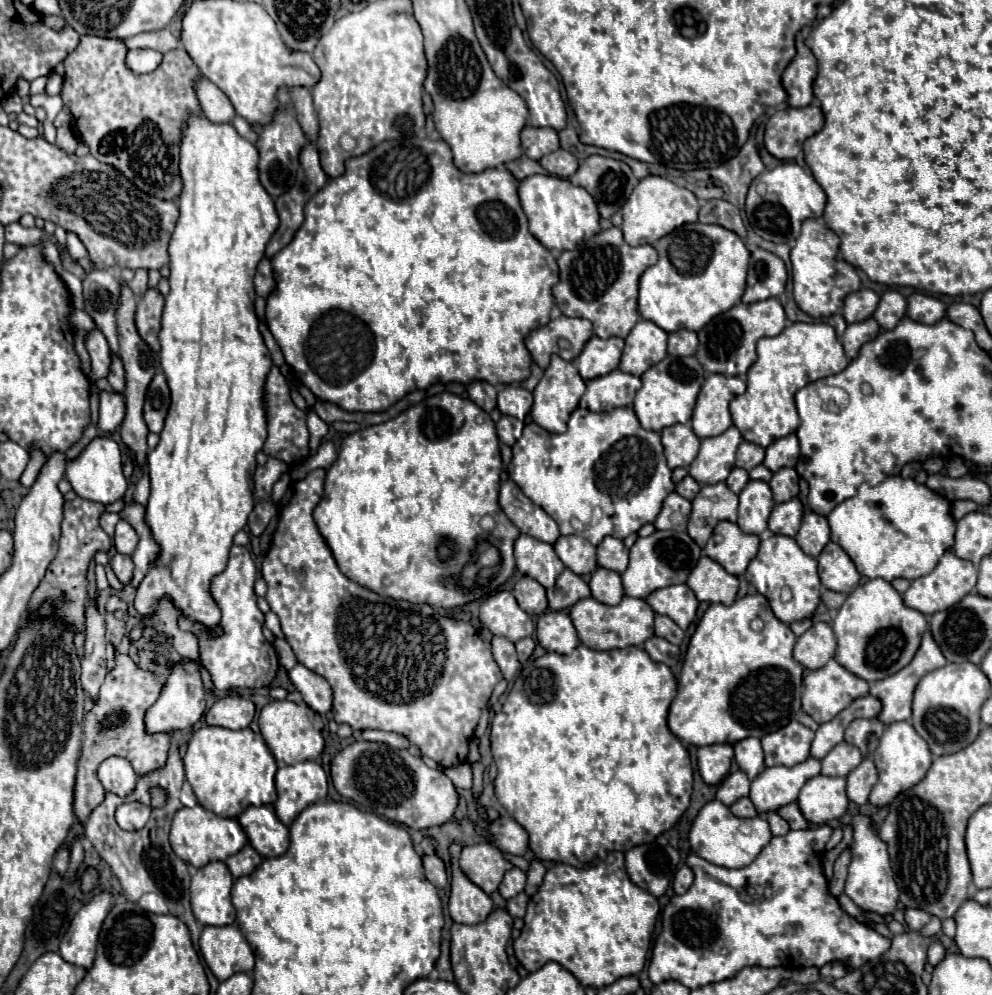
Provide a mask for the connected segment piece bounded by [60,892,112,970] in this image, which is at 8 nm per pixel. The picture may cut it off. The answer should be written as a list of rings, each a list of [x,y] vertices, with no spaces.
[[[100,892],[92,896],[92,900],[76,912],[68,932],[60,942],[60,954],[66,962],[72,962],[86,970],[92,966],[98,934],[110,908],[112,908],[112,894]]]

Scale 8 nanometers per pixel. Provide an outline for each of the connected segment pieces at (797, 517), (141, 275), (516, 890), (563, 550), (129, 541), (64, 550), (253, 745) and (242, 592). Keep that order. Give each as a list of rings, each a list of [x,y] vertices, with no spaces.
[[[792,498],[788,502],[778,504],[772,510],[768,530],[772,534],[786,534],[786,536],[796,536],[798,528],[802,524],[802,502],[798,498]]]
[[[136,270],[134,278],[128,282],[128,286],[132,288],[132,292],[136,296],[142,296],[148,290],[148,274],[146,274],[146,270]]]
[[[510,868],[506,874],[504,874],[504,880],[500,884],[500,894],[508,900],[516,894],[520,894],[526,886],[526,874],[520,870],[520,868]]]
[[[578,534],[560,536],[554,542],[554,550],[556,550],[558,558],[564,562],[564,566],[580,576],[590,574],[598,568],[596,548],[592,544],[588,544],[588,540]]]
[[[120,520],[118,526],[116,526],[116,536],[114,536],[114,546],[120,554],[132,554],[134,548],[138,546],[138,534],[136,530],[126,522],[126,520]]]
[[[74,498],[70,502],[64,504],[64,520],[62,520],[62,534],[60,534],[60,546],[58,546],[58,554],[54,558],[54,562],[48,566],[48,572],[44,576],[44,580],[40,582],[40,586],[34,590],[32,600],[28,604],[30,610],[38,608],[44,600],[52,598],[54,600],[54,608],[56,608],[56,620],[58,622],[66,622],[70,624],[78,634],[76,634],[76,648],[78,648],[78,656],[84,656],[84,634],[82,634],[82,626],[84,626],[84,606],[88,602],[88,578],[86,578],[86,570],[88,564],[92,560],[92,556],[96,552],[108,552],[112,546],[112,540],[108,538],[108,534],[100,528],[100,516],[104,512],[104,506],[98,502],[90,502],[84,498]]]
[[[202,726],[192,732],[184,756],[186,780],[192,786],[200,806],[226,818],[238,818],[248,806],[274,804],[276,768],[276,760],[264,738],[250,728],[228,730],[220,726]]]
[[[232,546],[228,566],[224,568],[224,572],[214,576],[210,584],[210,594],[222,612],[222,618],[220,618],[222,634],[210,636],[204,624],[196,624],[188,620],[188,616],[178,618],[180,630],[192,632],[200,640],[200,662],[210,672],[214,688],[218,690],[264,688],[264,686],[270,686],[270,682],[276,676],[278,656],[274,646],[262,636],[264,614],[256,606],[254,582],[256,582],[256,566],[254,566],[254,560],[250,558],[248,548]]]

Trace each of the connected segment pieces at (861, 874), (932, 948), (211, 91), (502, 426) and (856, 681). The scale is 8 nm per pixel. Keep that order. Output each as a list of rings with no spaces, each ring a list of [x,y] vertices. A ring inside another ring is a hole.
[[[856,816],[852,820],[852,826],[854,826],[852,862],[848,866],[848,878],[846,878],[844,894],[848,894],[854,900],[854,904],[862,910],[872,910],[872,912],[878,912],[880,916],[890,914],[890,912],[894,912],[894,908],[898,904],[898,886],[894,882],[886,844],[872,830],[868,816]]]
[[[932,942],[928,946],[928,962],[932,966],[936,966],[942,958],[944,958],[944,946],[942,946],[942,942]]]
[[[200,74],[200,78],[194,82],[194,90],[200,102],[200,108],[206,118],[212,122],[230,122],[234,116],[234,106],[226,98],[226,94],[214,86],[208,78]]]
[[[502,416],[502,420],[496,424],[496,428],[498,428],[498,438],[504,442],[504,444],[508,444],[508,446],[512,446],[514,442],[516,442],[516,438],[514,438],[514,434],[512,434],[512,422],[508,420],[508,416]]]
[[[828,660],[826,666],[818,670],[808,670],[804,676],[804,692],[802,692],[802,710],[810,714],[818,724],[830,722],[838,712],[842,712],[852,700],[866,696],[870,684],[856,674],[848,672],[844,666],[840,666],[836,660]]]

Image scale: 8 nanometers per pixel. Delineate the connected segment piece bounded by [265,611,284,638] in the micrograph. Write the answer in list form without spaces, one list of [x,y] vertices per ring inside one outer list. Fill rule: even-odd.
[[[272,611],[265,614],[265,626],[270,629],[276,637],[284,638],[279,619]]]

